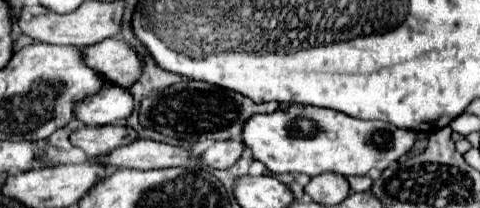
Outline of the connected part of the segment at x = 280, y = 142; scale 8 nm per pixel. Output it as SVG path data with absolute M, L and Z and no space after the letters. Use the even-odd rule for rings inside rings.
M289 104L289 106L281 106L273 114L253 114L243 126L241 140L243 140L245 148L251 150L253 160L263 162L271 174L301 172L307 176L317 176L323 172L337 172L343 176L365 176L371 168L385 170L391 162L395 162L397 158L407 154L411 150L411 146L415 144L415 132L393 128L393 124L381 122L381 120L351 118L351 116L331 110L331 108Z

